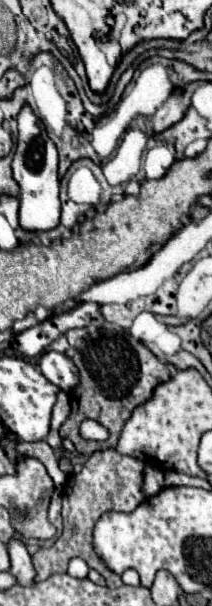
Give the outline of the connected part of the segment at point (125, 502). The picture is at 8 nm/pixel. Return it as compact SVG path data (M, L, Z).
M114 448L96 450L84 464L84 468L78 474L72 474L64 486L64 502L62 502L62 518L64 518L64 532L54 542L52 548L40 548L32 556L32 564L36 570L36 582L46 580L52 574L66 572L68 562L74 556L82 556L90 568L96 568L104 578L108 588L122 586L122 578L112 572L106 562L96 554L92 544L92 532L94 524L100 520L106 512L132 512L142 500L146 500L142 492L144 484L144 468L146 464L132 456L122 456Z

